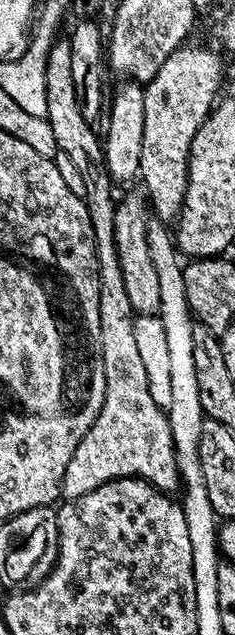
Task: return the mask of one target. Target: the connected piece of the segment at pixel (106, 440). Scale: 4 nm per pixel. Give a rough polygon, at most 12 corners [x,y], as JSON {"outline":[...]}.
{"outline":[[70,43],[46,59],[46,117],[78,167],[100,264],[104,402],[60,497],[119,477],[181,488],[114,247],[114,182],[78,107]]}

